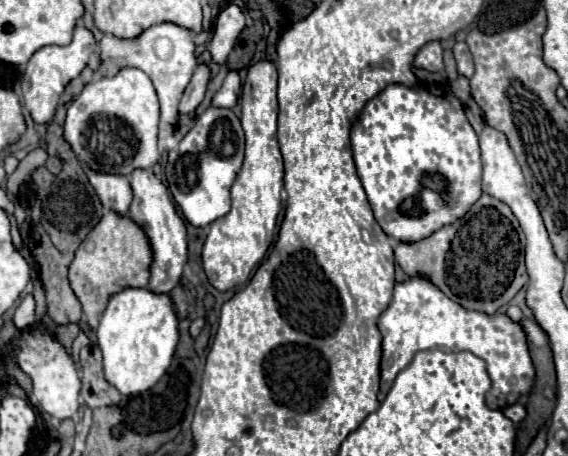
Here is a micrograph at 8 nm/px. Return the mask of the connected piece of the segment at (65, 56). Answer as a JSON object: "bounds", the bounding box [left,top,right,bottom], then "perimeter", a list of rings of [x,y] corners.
{"bounds":[21,26,97,124],"perimeter":[[[77,26],[69,46],[45,46],[33,54],[33,58],[27,62],[27,66],[23,70],[23,82],[21,82],[25,108],[29,110],[33,122],[47,124],[53,120],[55,110],[59,106],[59,96],[63,94],[65,86],[75,76],[81,74],[81,70],[87,66],[89,56],[93,54],[95,48],[97,48],[97,42],[95,42],[93,34],[87,28]]]}

